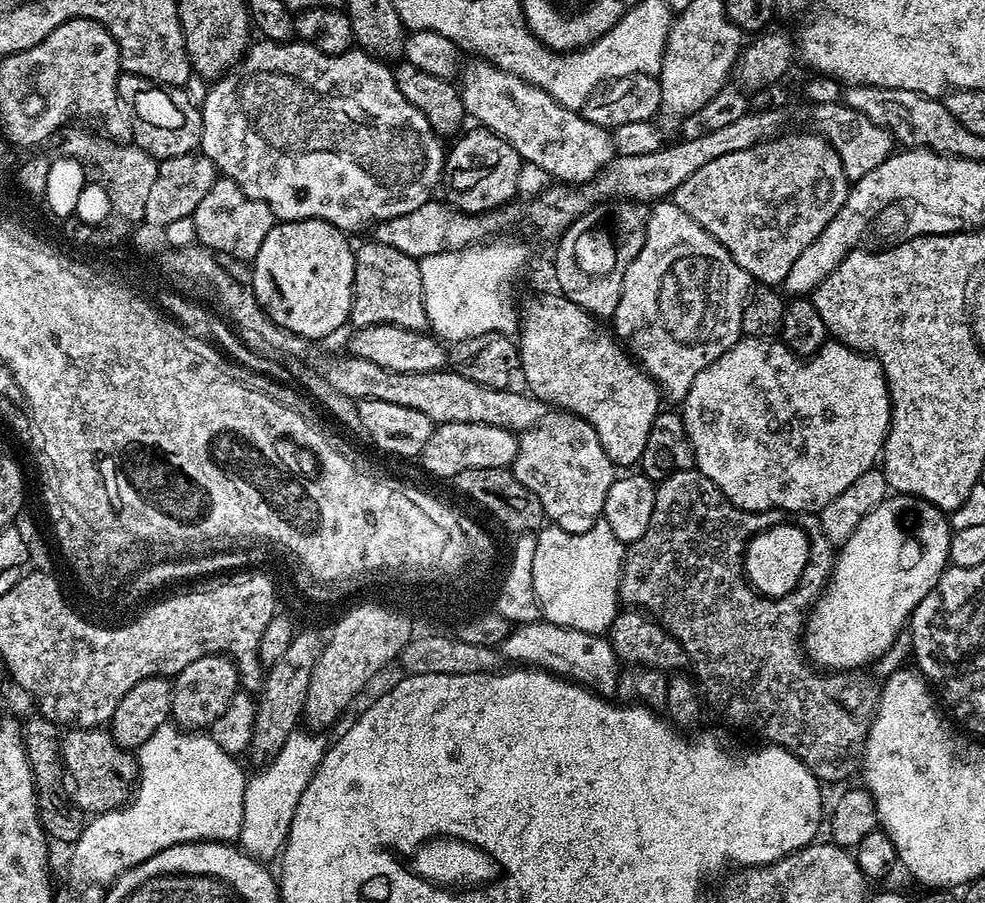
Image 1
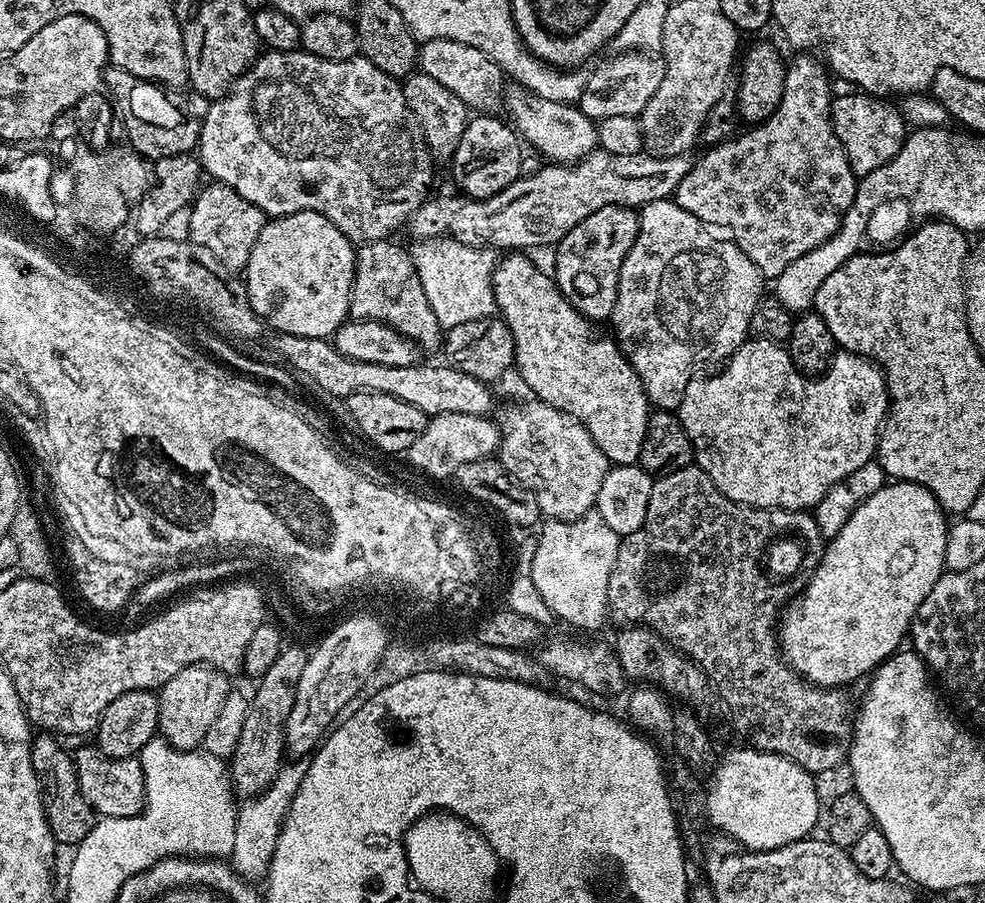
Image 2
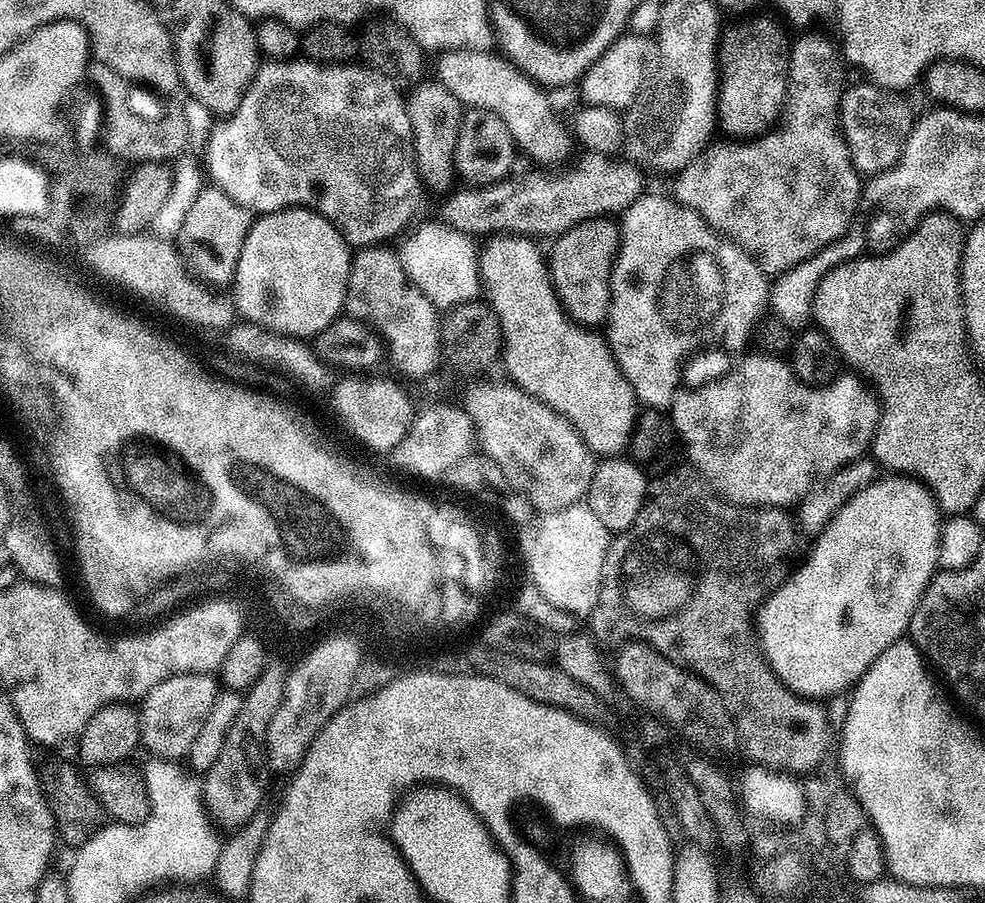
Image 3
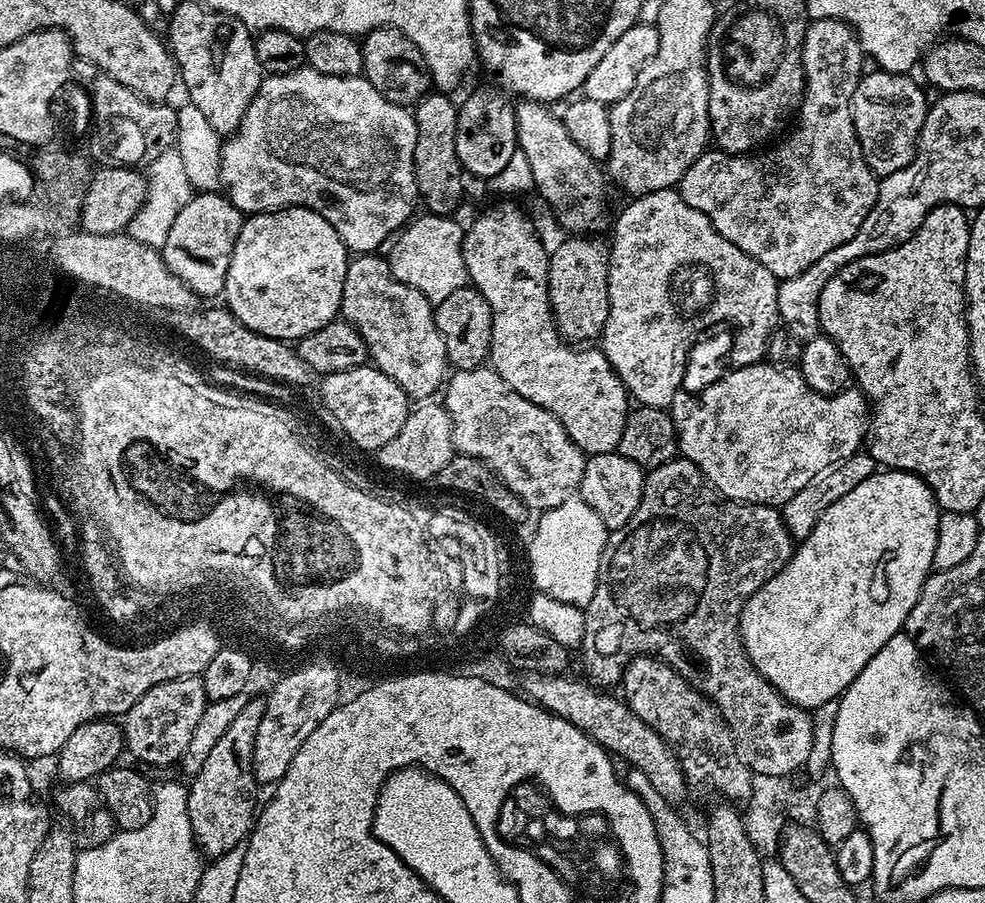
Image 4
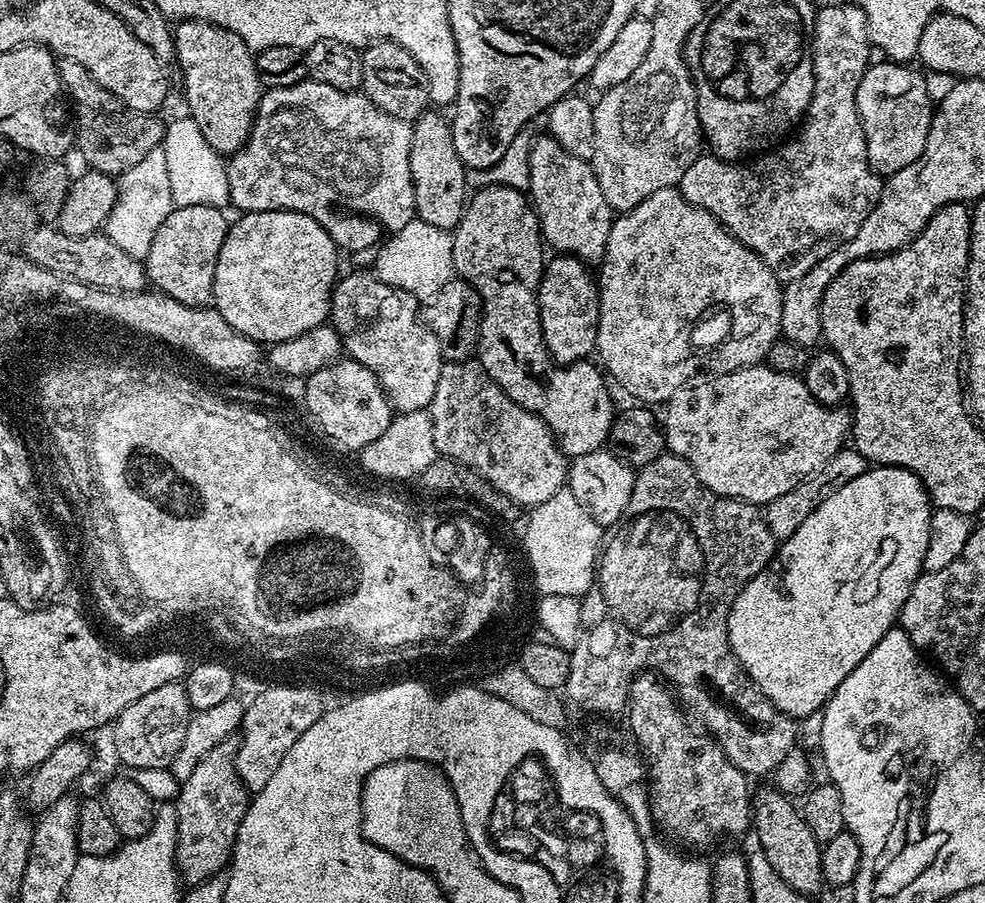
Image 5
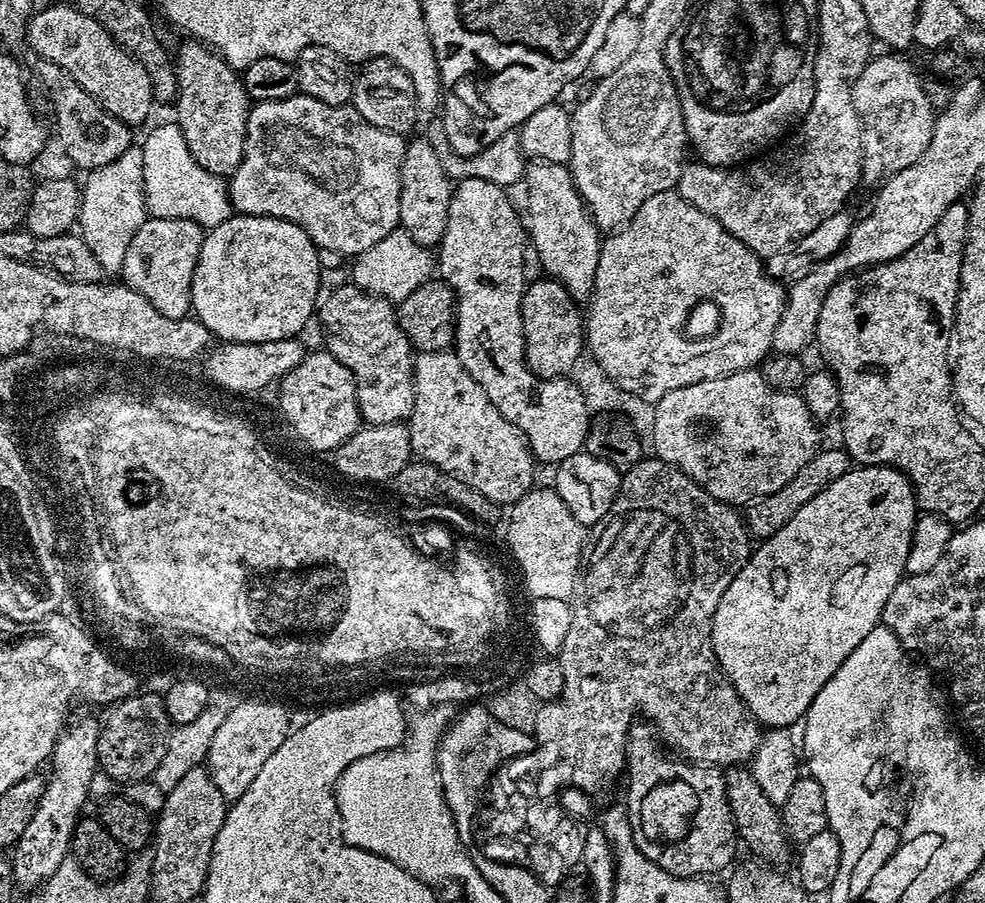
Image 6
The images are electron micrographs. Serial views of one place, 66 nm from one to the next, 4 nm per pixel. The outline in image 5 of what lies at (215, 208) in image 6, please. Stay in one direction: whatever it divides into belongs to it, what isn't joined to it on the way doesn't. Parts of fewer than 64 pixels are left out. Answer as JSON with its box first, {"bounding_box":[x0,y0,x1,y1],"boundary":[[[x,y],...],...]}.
{"bounding_box":[161,116,229,209],"boundary":[[[182,116],[174,123],[169,123],[161,148],[166,157],[168,186],[171,188],[175,207],[207,205],[210,208],[223,209],[229,205],[229,176],[225,159],[205,142],[201,128],[191,117]]]}

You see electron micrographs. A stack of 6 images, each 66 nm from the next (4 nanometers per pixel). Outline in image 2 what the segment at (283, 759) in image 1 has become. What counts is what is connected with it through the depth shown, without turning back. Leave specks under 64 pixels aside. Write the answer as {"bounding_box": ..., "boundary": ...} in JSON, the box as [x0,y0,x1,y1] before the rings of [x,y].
{"bounding_box":[230,762,305,882],"boundary":[[[300,762],[281,763],[278,774],[256,796],[249,796],[237,807],[236,825],[234,826],[234,850],[230,863],[239,876],[249,882],[256,882],[267,877],[268,867],[272,864],[274,846],[278,844],[278,834],[284,825],[290,802],[302,786],[305,765]]]}

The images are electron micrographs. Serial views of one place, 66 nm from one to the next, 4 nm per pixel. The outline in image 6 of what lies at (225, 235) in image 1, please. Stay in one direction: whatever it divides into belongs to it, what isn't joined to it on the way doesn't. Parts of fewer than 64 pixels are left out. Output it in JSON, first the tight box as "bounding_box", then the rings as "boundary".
{"bounding_box":[122,218,205,319],"boundary":[[[148,218],[133,237],[123,264],[122,280],[145,296],[166,318],[185,319],[192,312],[192,279],[198,266],[205,229],[194,221]]]}

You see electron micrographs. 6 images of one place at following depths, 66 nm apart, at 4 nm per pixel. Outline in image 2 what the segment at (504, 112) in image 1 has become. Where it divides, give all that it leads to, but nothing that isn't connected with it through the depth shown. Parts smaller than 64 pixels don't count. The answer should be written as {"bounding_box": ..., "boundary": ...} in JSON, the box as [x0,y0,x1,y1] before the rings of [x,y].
{"bounding_box":[504,90,598,164],"boundary":[[[515,90],[510,96],[506,97],[504,104],[508,107],[508,112],[512,115],[511,127],[518,133],[519,139],[525,145],[537,148],[545,157],[545,161],[553,164],[575,164],[583,156],[589,156],[591,152],[597,151],[598,141],[596,138],[596,124],[586,114],[580,112],[579,107],[572,104],[559,104],[543,100],[541,96],[534,96],[527,90]]]}

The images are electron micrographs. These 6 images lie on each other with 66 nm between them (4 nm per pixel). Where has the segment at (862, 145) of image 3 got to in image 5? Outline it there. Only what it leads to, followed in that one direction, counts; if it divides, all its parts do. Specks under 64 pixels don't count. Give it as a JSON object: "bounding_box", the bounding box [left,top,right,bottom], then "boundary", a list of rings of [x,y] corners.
{"bounding_box":[855,61,935,176],"boundary":[[[881,61],[871,63],[864,72],[855,102],[871,168],[881,176],[889,176],[921,156],[929,138],[935,109],[926,80],[918,71],[902,62]]]}

